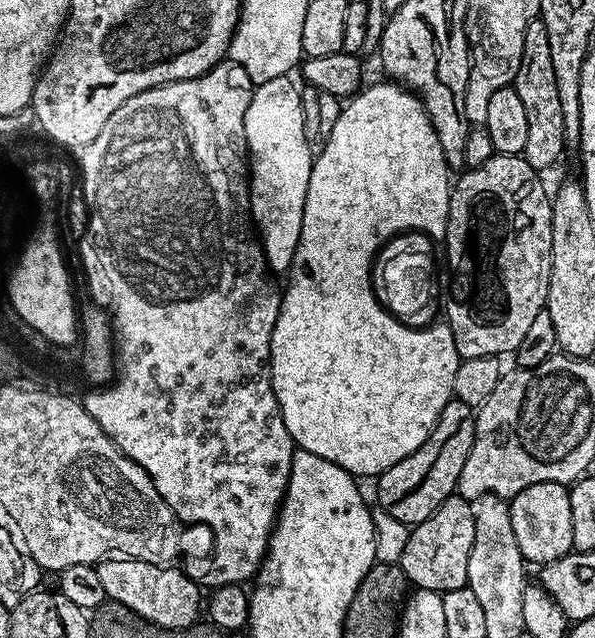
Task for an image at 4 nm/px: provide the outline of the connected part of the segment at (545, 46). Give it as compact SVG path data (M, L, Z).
M540 19L530 23L523 35L523 55L515 88L527 111L525 162L532 169L546 171L560 159L561 152L566 152L567 146L563 135L563 106L559 104L559 87L555 87L555 67L551 67L551 43L547 40L547 27Z

